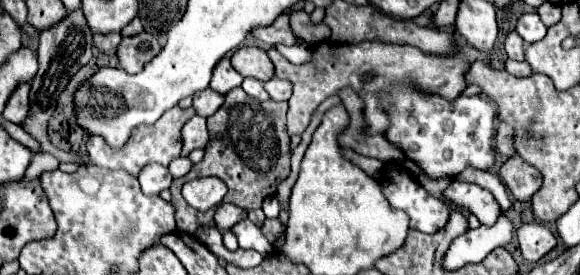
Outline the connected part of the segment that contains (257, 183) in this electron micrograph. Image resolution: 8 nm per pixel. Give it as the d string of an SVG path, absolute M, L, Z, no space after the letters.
M240 87L232 89L226 95L224 105L212 117L208 117L210 141L204 159L198 165L194 165L188 175L174 179L170 185L172 193L170 203L174 205L176 211L178 231L194 235L198 227L212 227L212 215L214 215L214 209L196 211L188 207L188 203L182 199L180 193L186 181L198 177L218 177L228 187L228 197L224 197L224 203L232 203L248 211L260 209L264 199L276 193L276 185L290 175L290 137L286 131L286 111L288 103L276 103L276 101L262 103L246 95Z

